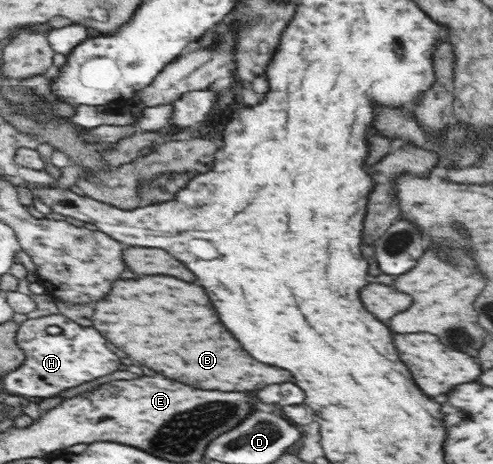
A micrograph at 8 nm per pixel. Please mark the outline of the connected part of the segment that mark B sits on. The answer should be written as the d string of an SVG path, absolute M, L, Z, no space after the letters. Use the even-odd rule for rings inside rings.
M144 276L144 278L138 278L138 280L116 280L114 282L114 288L110 290L110 294L104 300L93 304L93 306L96 306L96 312L93 314L93 327L96 330L100 330L106 336L106 340L110 340L118 348L122 348L134 362L138 362L142 366L148 366L148 368L164 374L166 378L174 378L174 380L178 380L182 384L190 384L190 386L196 386L196 388L202 388L202 390L222 390L222 392L246 392L246 390L260 390L260 388L264 388L268 384L292 382L290 372L286 372L282 368L270 368L266 364L260 364L256 360L250 360L250 354L246 350L242 350L242 346L234 340L234 336L230 336L230 332L220 324L218 314L216 314L212 302L208 300L208 296L204 294L204 290L200 286L182 282L182 280L174 278L174 276Z

